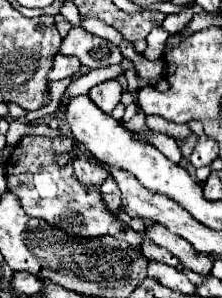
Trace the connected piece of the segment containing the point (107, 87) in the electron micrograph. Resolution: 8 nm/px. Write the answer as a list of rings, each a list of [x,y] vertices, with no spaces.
[[[111,79],[111,81],[105,81],[105,83],[99,83],[95,85],[91,91],[89,91],[89,97],[93,99],[93,103],[97,107],[103,109],[103,113],[111,113],[115,109],[115,105],[121,101],[121,85],[117,79]]]

